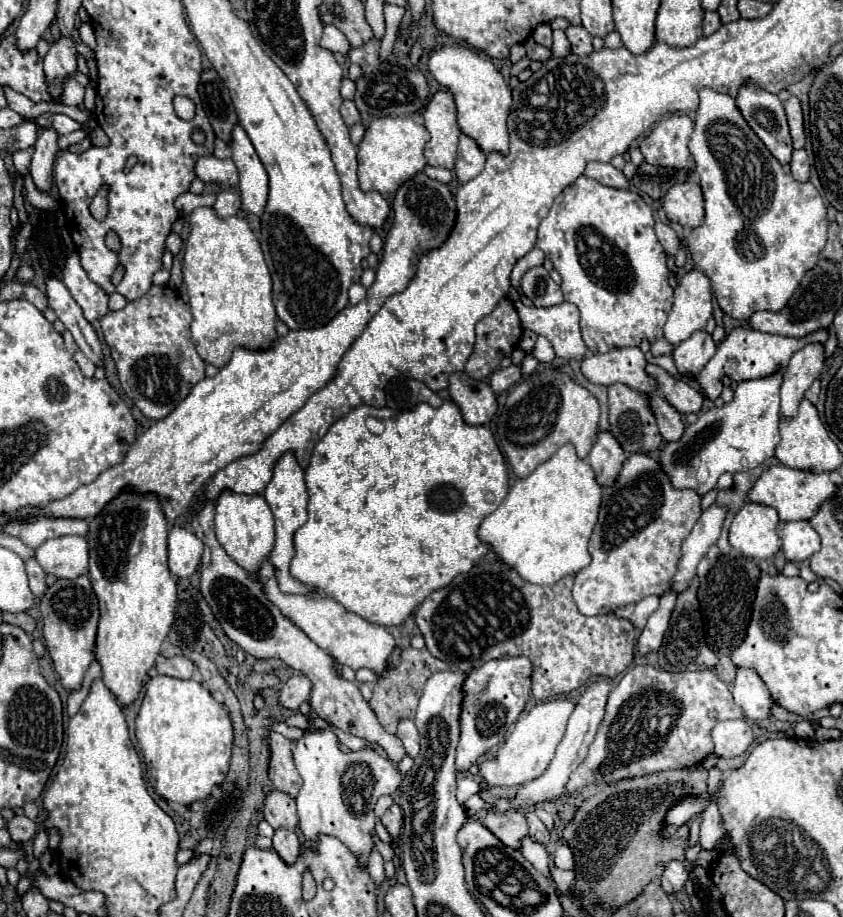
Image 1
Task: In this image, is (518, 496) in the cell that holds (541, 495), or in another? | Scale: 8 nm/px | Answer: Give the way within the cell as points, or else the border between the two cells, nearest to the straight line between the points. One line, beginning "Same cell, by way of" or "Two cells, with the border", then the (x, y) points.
Same cell, by way of (529, 494)

